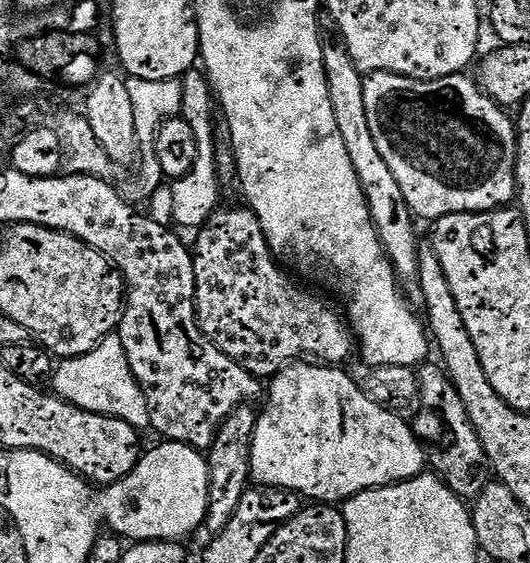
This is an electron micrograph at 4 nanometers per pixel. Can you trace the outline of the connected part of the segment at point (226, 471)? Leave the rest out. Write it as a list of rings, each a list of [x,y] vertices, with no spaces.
[[[240,405],[233,415],[228,416],[219,428],[214,442],[207,452],[208,472],[210,474],[210,494],[207,504],[206,531],[215,535],[228,525],[229,519],[240,505],[241,498],[247,491],[251,472],[251,446],[253,430],[256,428],[258,413],[250,405]]]

